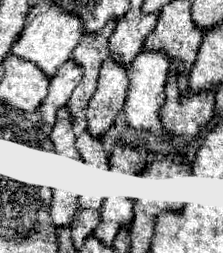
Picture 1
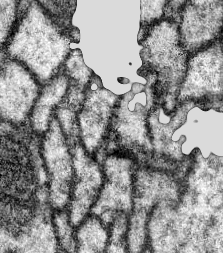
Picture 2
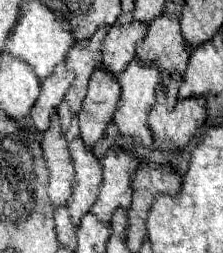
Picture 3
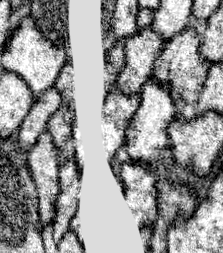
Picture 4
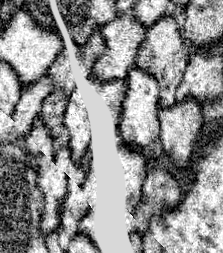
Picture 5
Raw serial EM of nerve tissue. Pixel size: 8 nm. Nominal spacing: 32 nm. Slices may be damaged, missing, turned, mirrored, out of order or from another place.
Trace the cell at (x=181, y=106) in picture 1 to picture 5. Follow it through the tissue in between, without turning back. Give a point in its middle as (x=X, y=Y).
(x=178, y=128)

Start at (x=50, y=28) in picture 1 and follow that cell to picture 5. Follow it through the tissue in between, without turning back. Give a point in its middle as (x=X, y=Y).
(x=31, y=51)

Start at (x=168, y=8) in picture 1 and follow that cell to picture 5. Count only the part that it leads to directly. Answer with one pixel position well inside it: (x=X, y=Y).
(x=166, y=56)

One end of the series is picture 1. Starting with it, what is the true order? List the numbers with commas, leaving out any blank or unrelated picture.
1, 3, 2, 4, 5

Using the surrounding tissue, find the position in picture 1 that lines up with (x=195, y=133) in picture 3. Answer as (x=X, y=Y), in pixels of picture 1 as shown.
(x=203, y=132)

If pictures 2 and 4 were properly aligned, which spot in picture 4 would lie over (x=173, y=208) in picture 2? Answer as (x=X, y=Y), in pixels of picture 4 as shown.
(x=188, y=216)

